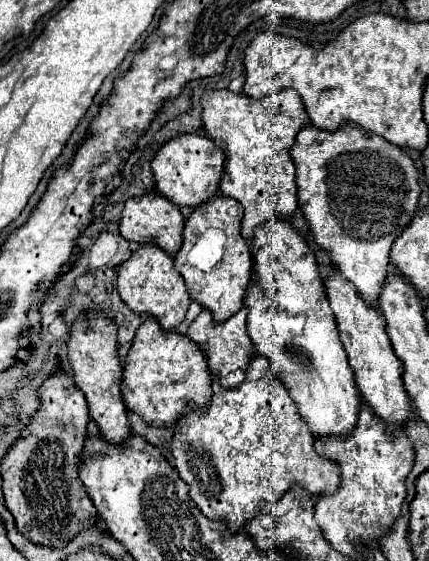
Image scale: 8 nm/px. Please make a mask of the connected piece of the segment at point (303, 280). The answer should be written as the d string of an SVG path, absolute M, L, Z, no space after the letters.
M273 221L257 227L251 254L253 277L245 307L249 309L247 333L255 349L269 359L273 375L287 387L315 439L349 437L357 425L361 393L341 345L315 255L289 221Z

